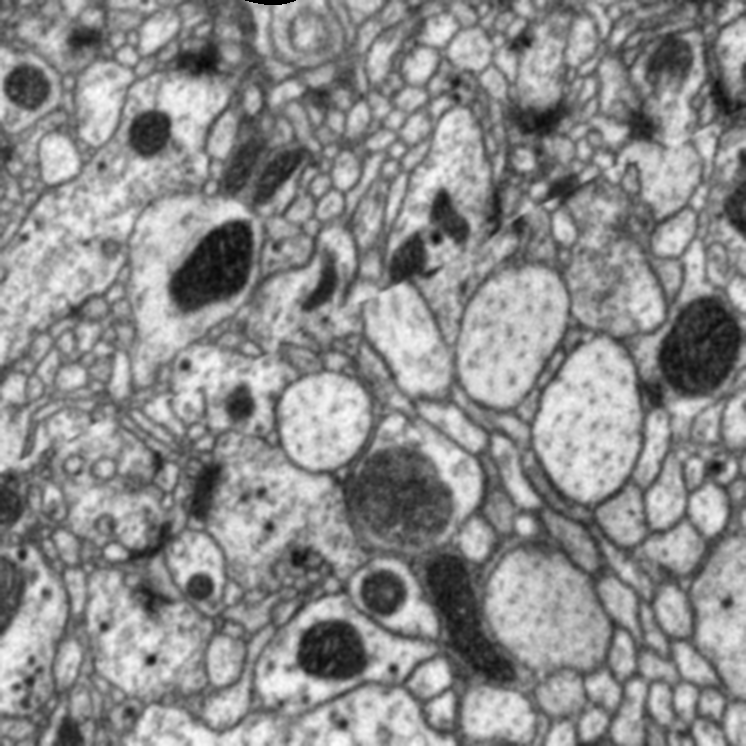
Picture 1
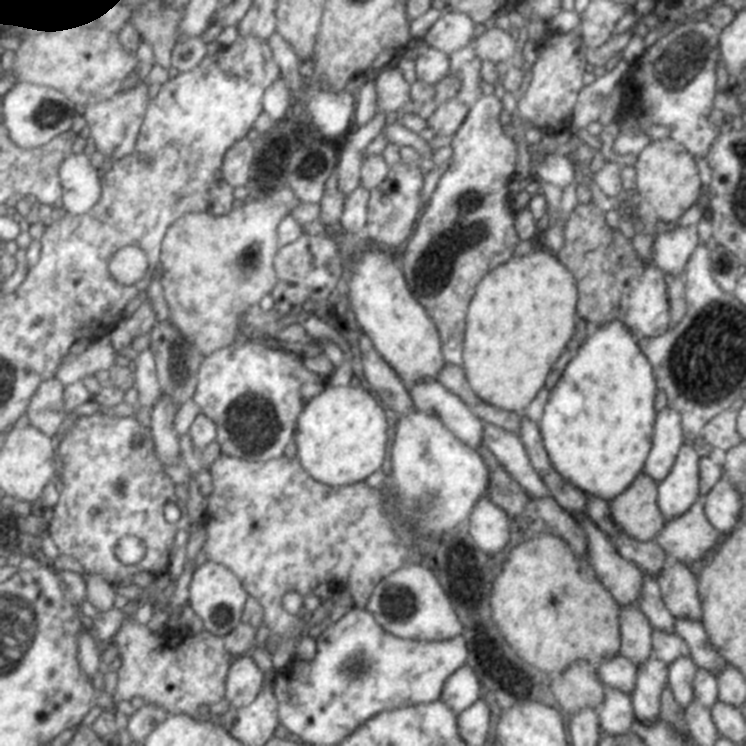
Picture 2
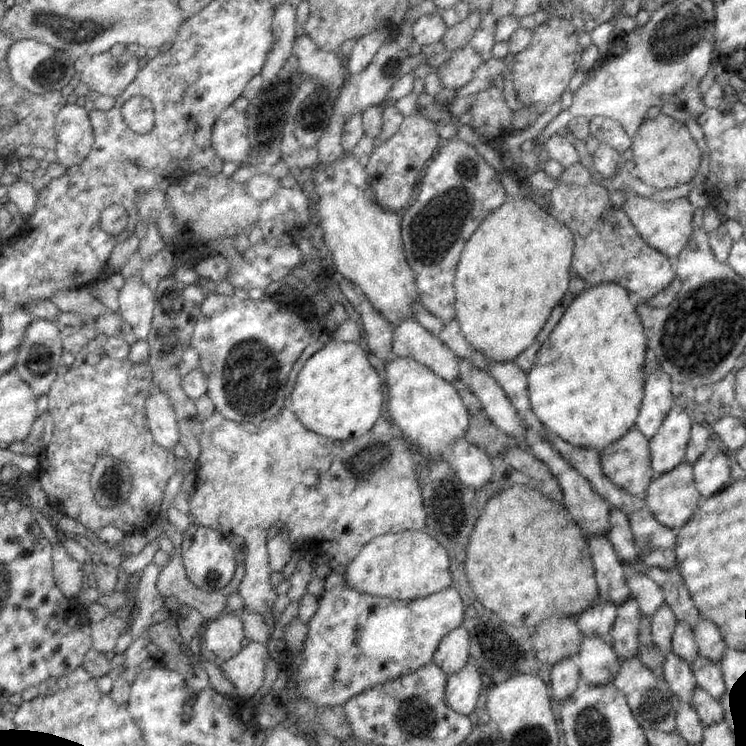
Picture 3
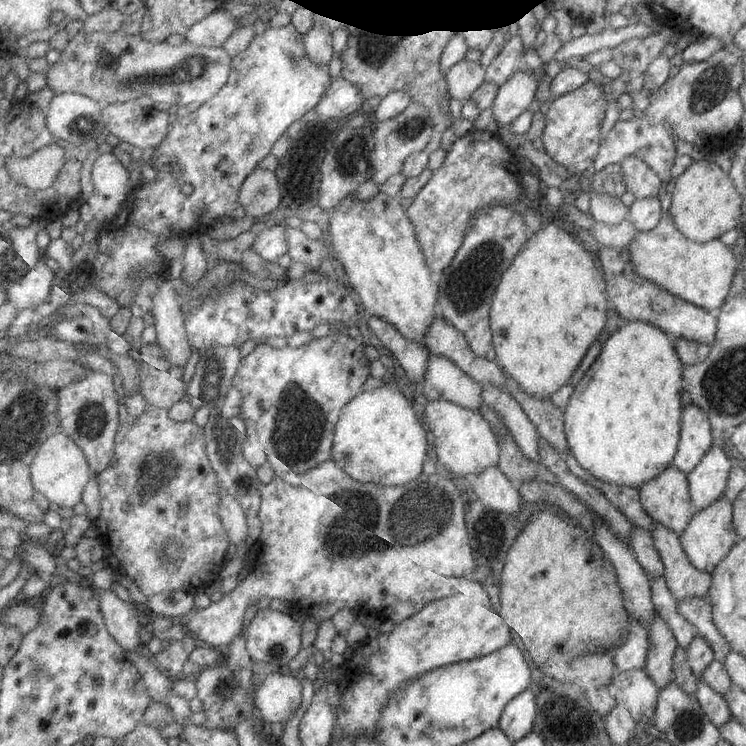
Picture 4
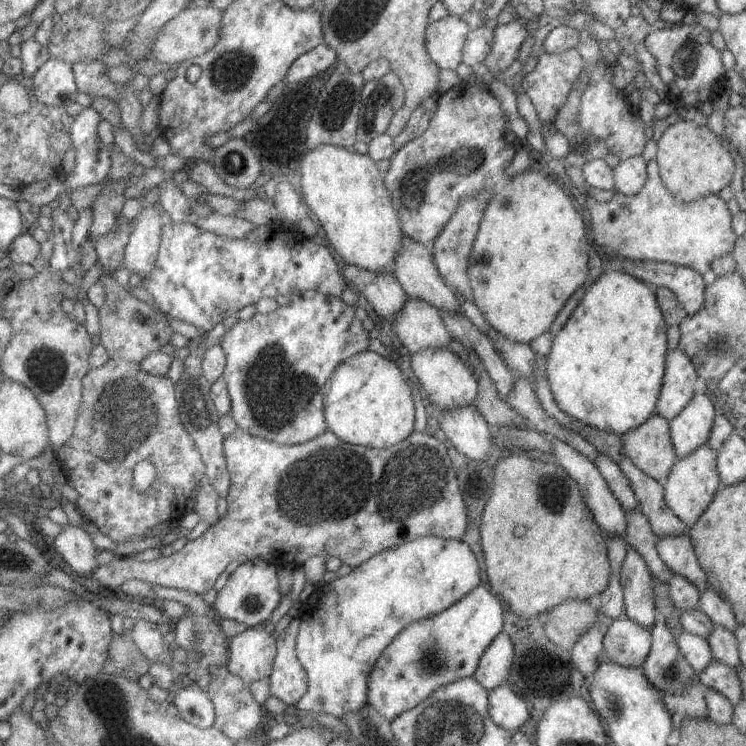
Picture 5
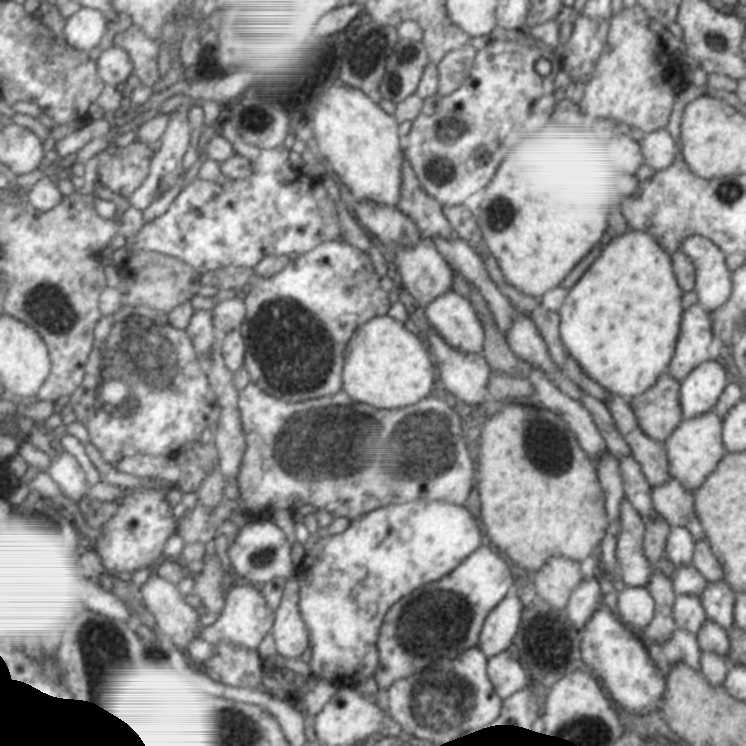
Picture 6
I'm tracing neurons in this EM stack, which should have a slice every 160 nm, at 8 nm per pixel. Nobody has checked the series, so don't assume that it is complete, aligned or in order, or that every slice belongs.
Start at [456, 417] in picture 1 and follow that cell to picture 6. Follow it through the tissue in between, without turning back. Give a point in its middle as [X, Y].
[423, 271]

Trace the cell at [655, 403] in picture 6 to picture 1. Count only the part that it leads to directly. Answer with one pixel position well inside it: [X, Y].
[622, 517]

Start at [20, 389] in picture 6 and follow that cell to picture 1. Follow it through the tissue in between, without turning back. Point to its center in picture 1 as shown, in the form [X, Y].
[0, 437]

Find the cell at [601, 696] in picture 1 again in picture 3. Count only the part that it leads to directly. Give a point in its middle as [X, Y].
[598, 622]

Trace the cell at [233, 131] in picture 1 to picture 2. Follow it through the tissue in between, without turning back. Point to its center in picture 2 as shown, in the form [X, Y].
[236, 163]

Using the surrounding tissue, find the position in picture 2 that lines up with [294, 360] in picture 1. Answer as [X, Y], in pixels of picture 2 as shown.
[303, 379]

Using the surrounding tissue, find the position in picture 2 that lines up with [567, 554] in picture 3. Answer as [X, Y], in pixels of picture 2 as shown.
[579, 589]

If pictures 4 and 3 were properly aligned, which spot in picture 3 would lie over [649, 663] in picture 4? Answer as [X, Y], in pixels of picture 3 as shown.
[607, 616]

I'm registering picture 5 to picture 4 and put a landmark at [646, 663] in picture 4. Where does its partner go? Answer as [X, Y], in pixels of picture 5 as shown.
[639, 620]

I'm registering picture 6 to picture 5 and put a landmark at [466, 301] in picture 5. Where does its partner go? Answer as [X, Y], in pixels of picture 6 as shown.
[485, 265]

